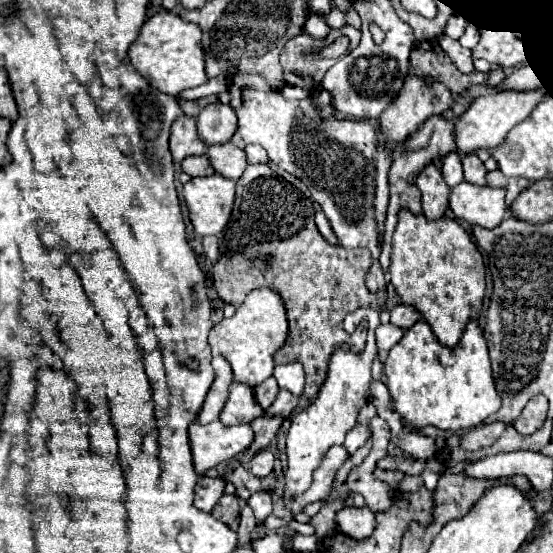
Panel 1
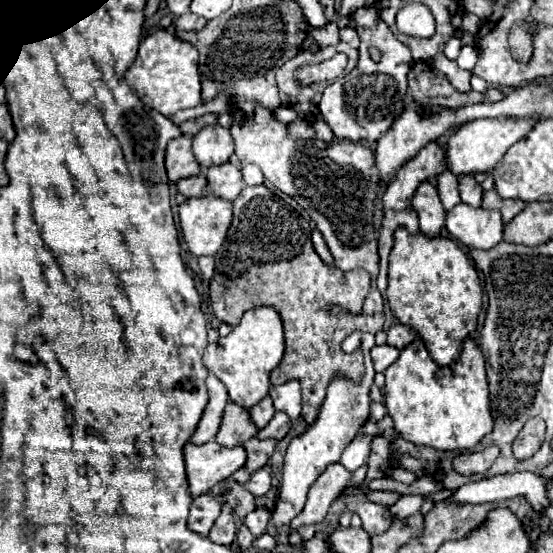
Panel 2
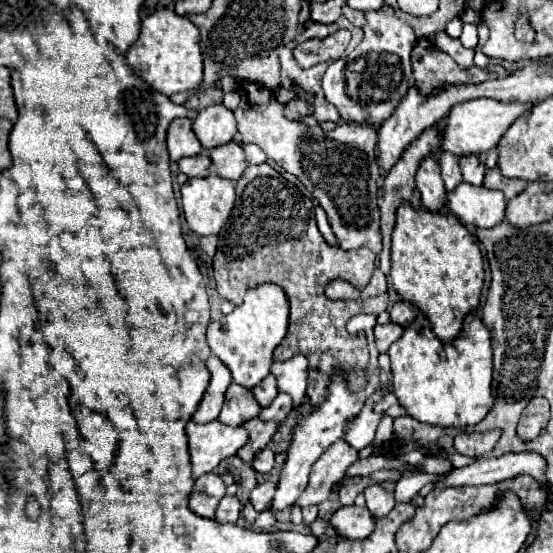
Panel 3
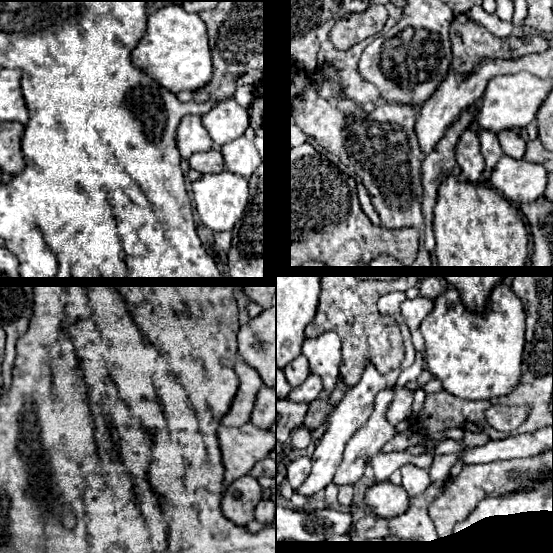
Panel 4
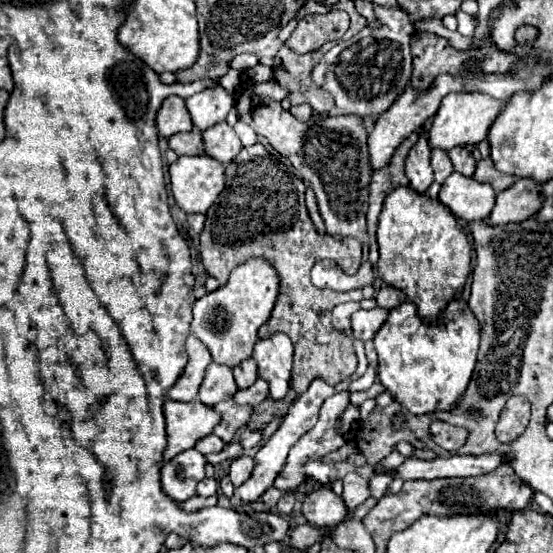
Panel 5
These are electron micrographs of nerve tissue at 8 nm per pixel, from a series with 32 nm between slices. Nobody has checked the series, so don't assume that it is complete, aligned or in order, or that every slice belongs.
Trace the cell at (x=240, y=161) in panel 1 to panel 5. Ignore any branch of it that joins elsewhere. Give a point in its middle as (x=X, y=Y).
(x=222, y=144)

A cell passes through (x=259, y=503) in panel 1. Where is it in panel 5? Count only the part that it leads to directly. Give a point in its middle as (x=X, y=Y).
(x=241, y=467)

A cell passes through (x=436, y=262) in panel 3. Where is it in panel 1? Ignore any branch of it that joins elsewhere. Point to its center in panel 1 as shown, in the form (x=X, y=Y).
(x=436, y=267)

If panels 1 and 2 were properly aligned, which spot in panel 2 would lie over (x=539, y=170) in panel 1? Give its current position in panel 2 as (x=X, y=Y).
(x=536, y=191)

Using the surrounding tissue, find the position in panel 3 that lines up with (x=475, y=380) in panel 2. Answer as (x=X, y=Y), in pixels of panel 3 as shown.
(x=479, y=359)

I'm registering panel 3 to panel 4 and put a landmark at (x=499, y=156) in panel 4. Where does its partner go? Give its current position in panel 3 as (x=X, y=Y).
(x=458, y=181)

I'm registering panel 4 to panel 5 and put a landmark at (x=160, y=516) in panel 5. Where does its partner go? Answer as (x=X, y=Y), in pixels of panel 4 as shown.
(x=221, y=543)

